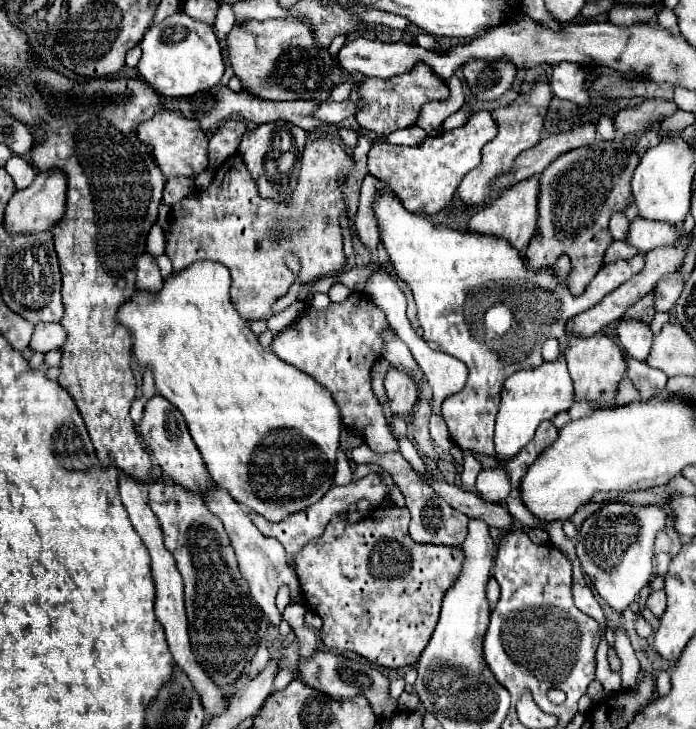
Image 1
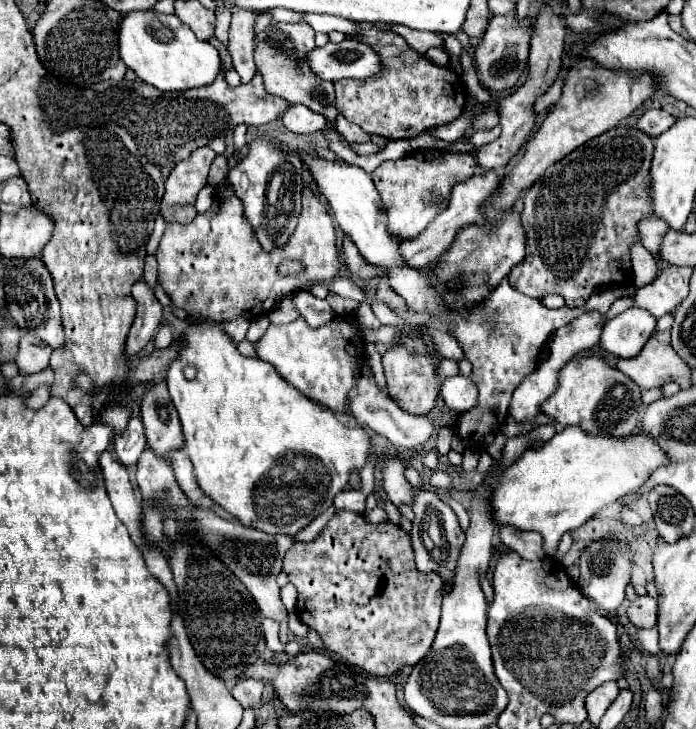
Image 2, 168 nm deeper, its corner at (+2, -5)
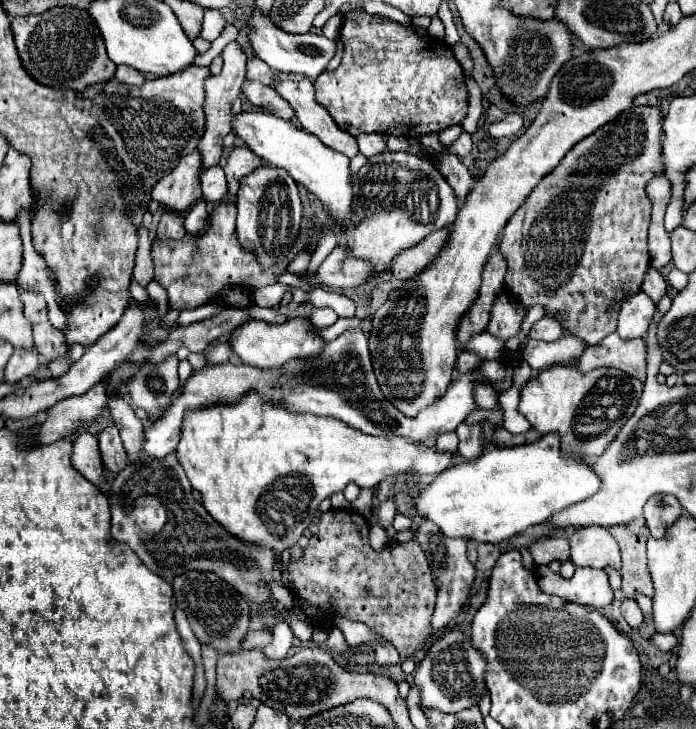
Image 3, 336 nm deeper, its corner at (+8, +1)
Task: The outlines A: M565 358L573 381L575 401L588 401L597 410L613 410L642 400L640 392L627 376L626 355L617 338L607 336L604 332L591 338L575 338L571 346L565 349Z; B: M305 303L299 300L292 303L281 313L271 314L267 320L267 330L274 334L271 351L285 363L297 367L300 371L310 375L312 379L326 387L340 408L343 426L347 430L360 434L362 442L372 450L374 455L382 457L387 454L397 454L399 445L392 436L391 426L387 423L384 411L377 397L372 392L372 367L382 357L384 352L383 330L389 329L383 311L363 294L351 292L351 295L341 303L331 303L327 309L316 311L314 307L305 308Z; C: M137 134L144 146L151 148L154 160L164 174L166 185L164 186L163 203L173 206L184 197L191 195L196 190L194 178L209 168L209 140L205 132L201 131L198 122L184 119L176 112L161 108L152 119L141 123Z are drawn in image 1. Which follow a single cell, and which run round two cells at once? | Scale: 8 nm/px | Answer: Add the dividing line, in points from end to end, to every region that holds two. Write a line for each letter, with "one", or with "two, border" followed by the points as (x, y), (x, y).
A: two, border (626, 375), (619, 382), (615, 391), (615, 398), (623, 404)
B: two, border (305, 308), (290, 322), (274, 335)
C: two, border (193, 178), (171, 177), (166, 180)

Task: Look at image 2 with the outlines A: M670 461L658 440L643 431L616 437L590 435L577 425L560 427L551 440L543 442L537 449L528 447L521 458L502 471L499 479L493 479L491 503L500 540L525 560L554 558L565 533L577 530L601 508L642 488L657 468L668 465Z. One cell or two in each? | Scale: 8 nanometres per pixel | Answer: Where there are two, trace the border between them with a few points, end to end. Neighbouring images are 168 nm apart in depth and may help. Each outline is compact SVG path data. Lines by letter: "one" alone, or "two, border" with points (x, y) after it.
A: two, border (497, 525), (507, 523), (523, 530), (536, 531), (541, 536), (542, 550), (545, 556)

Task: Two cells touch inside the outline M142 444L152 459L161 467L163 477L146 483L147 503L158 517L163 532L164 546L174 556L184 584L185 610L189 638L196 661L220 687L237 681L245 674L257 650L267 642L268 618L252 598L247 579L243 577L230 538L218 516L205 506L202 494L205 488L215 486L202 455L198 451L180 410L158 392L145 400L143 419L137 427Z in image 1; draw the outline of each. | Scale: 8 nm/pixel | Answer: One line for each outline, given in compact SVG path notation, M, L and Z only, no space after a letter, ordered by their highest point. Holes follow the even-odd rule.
M158 392L152 398L145 400L143 419L137 429L145 449L161 467L163 477L198 494L203 494L207 487L215 486L206 470L202 455L188 431L184 416L173 403Z
M159 478L146 483L147 503L158 517L163 532L164 546L174 556L184 584L185 610L189 638L196 661L220 687L237 681L245 674L257 650L267 642L268 618L252 598L247 579L243 577L230 538L218 516L205 506L202 494L189 491L169 480Z

